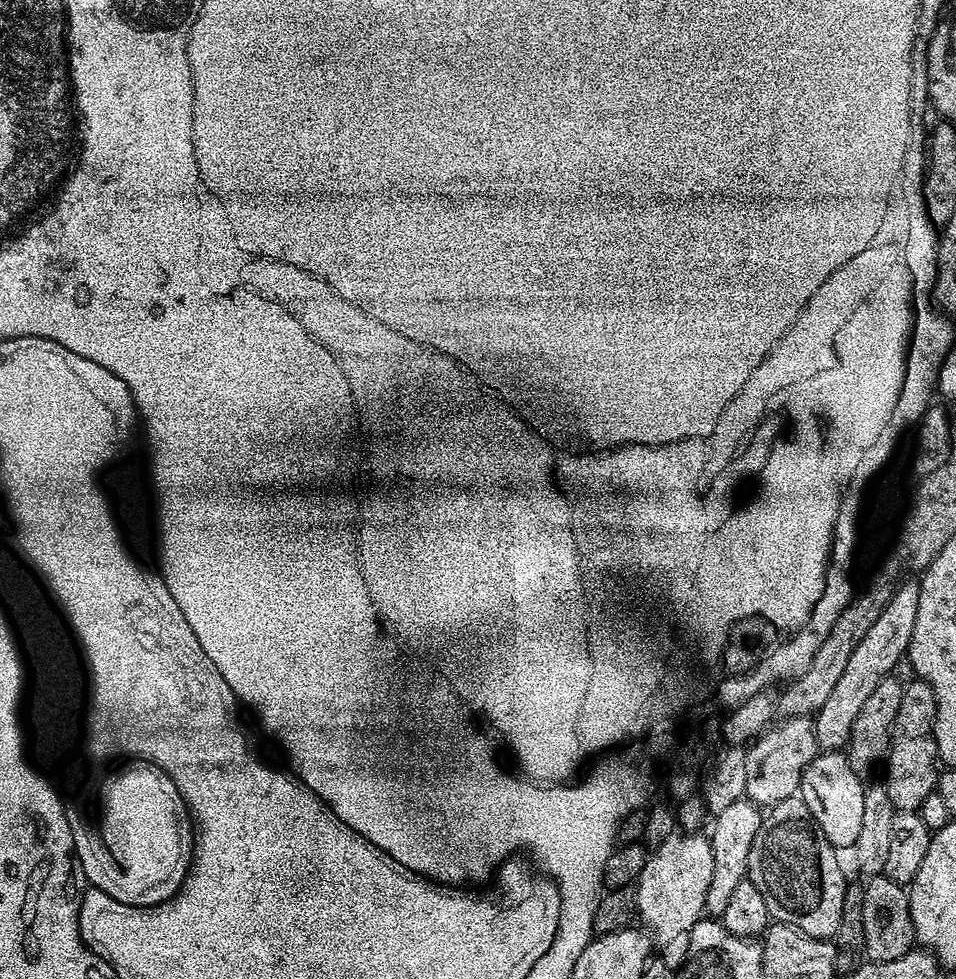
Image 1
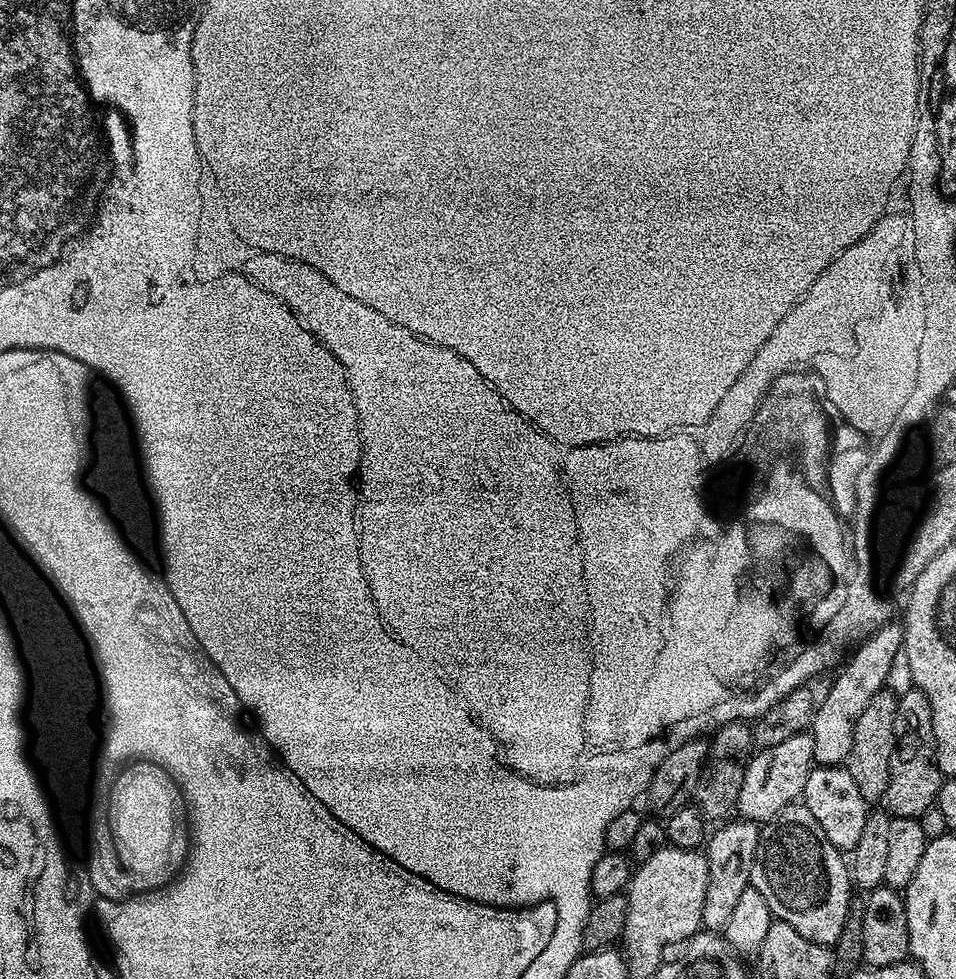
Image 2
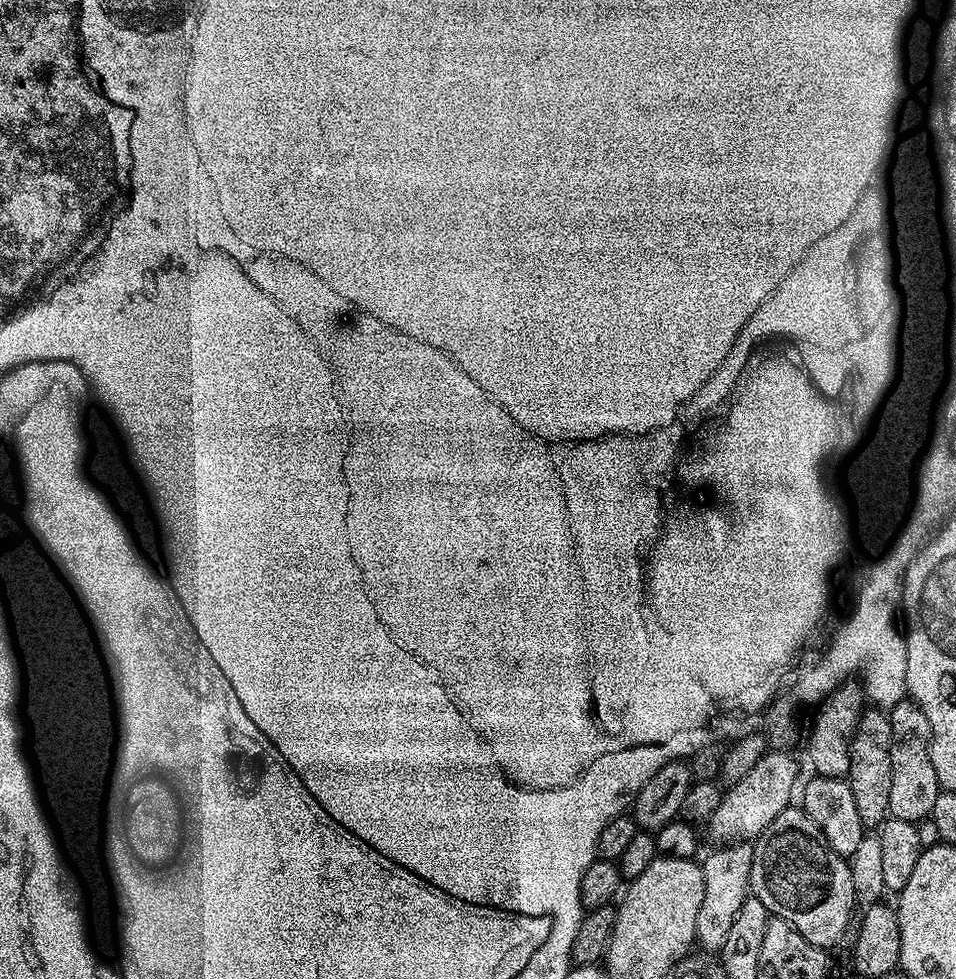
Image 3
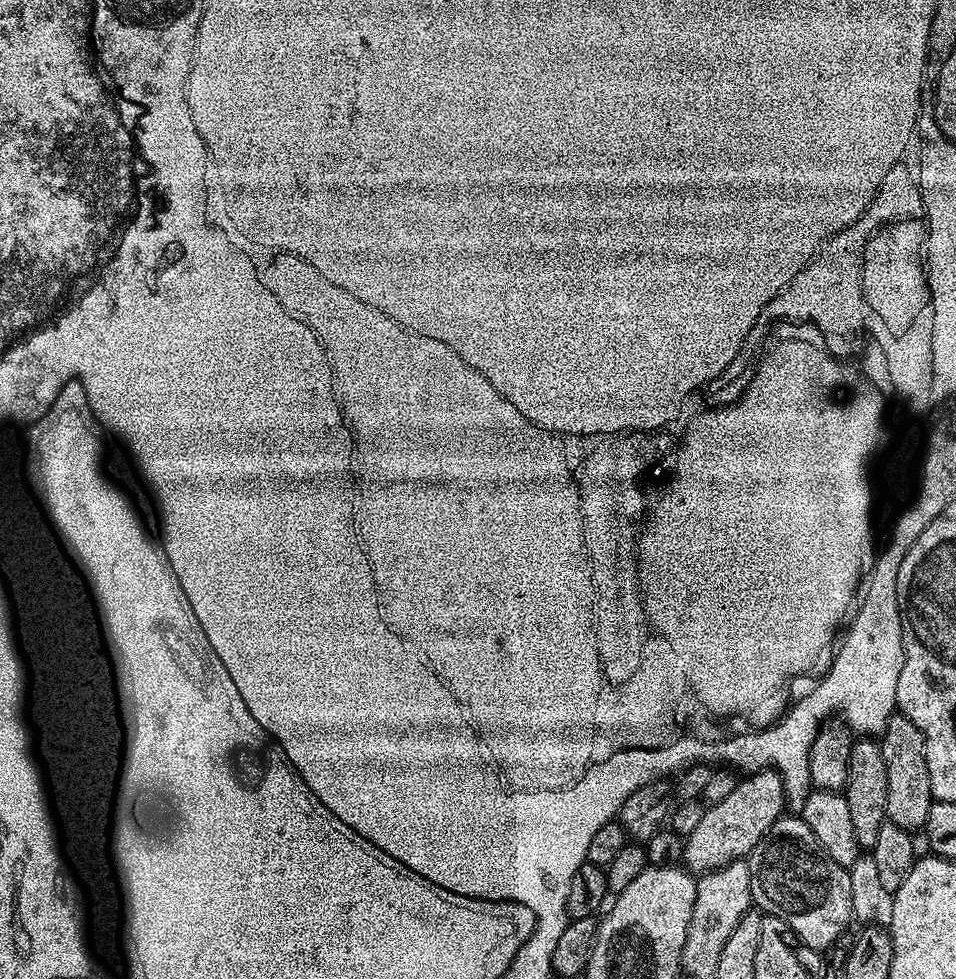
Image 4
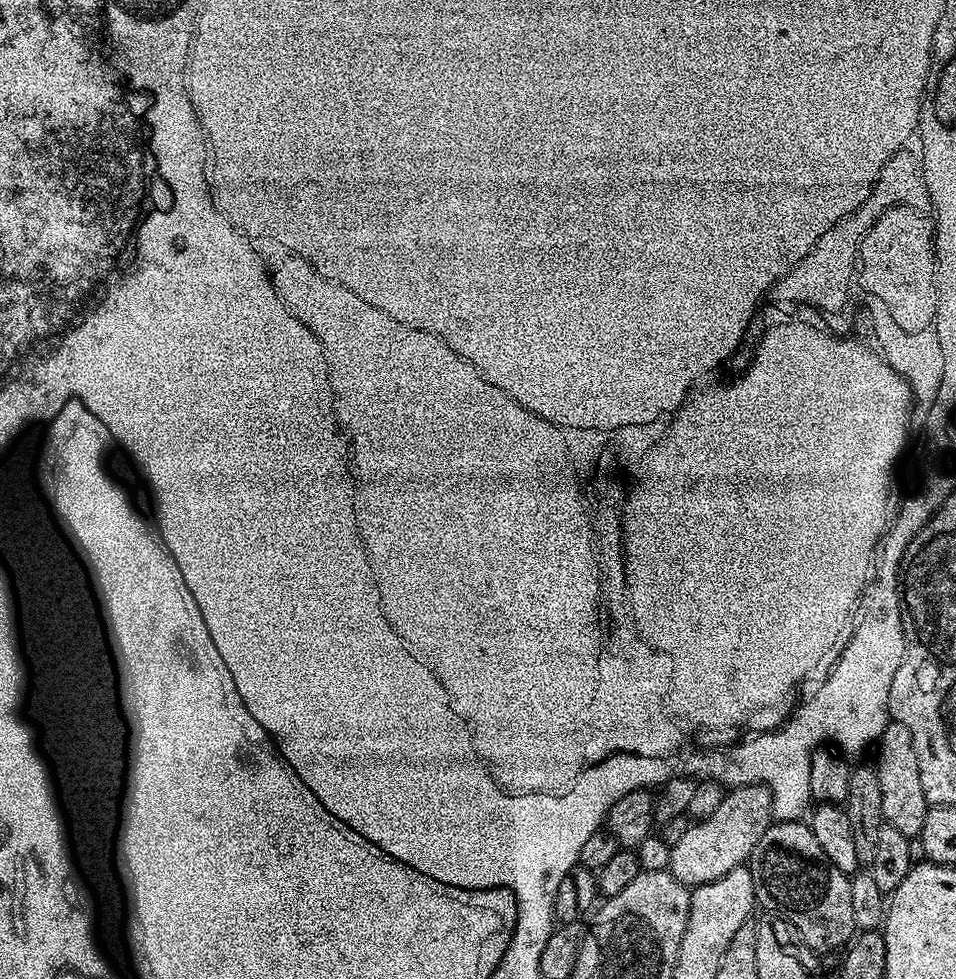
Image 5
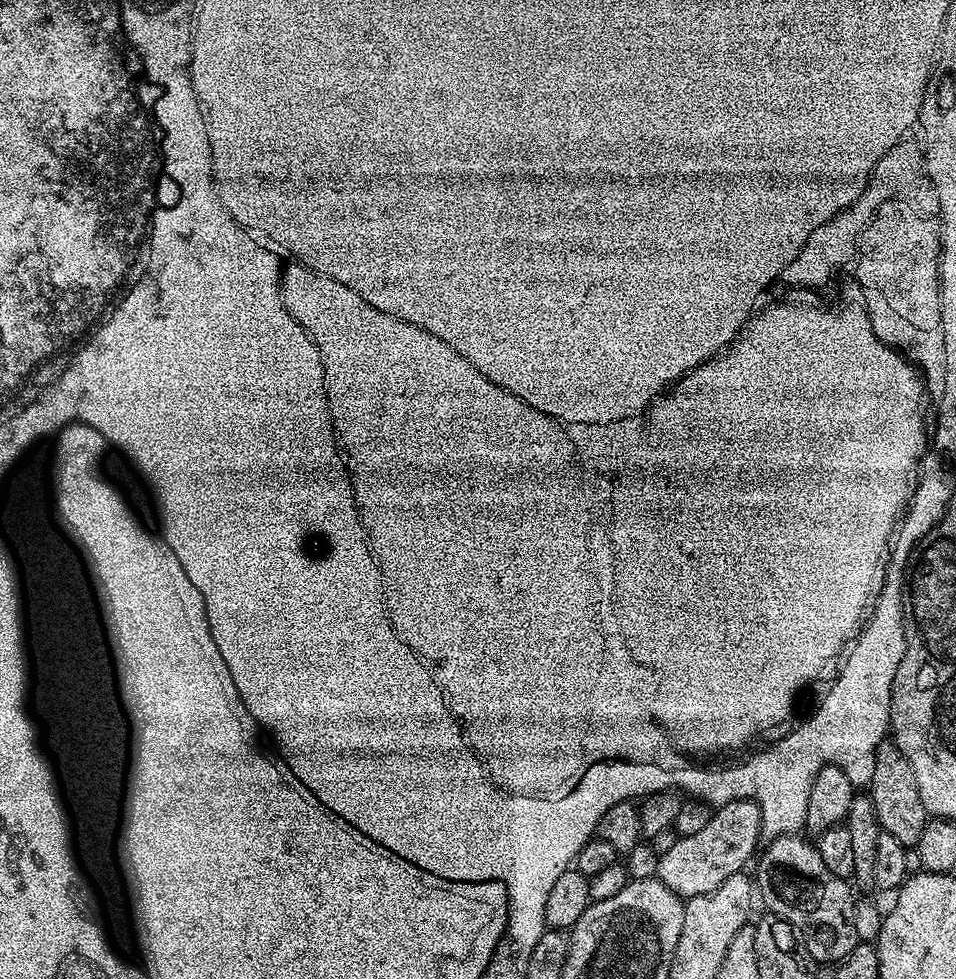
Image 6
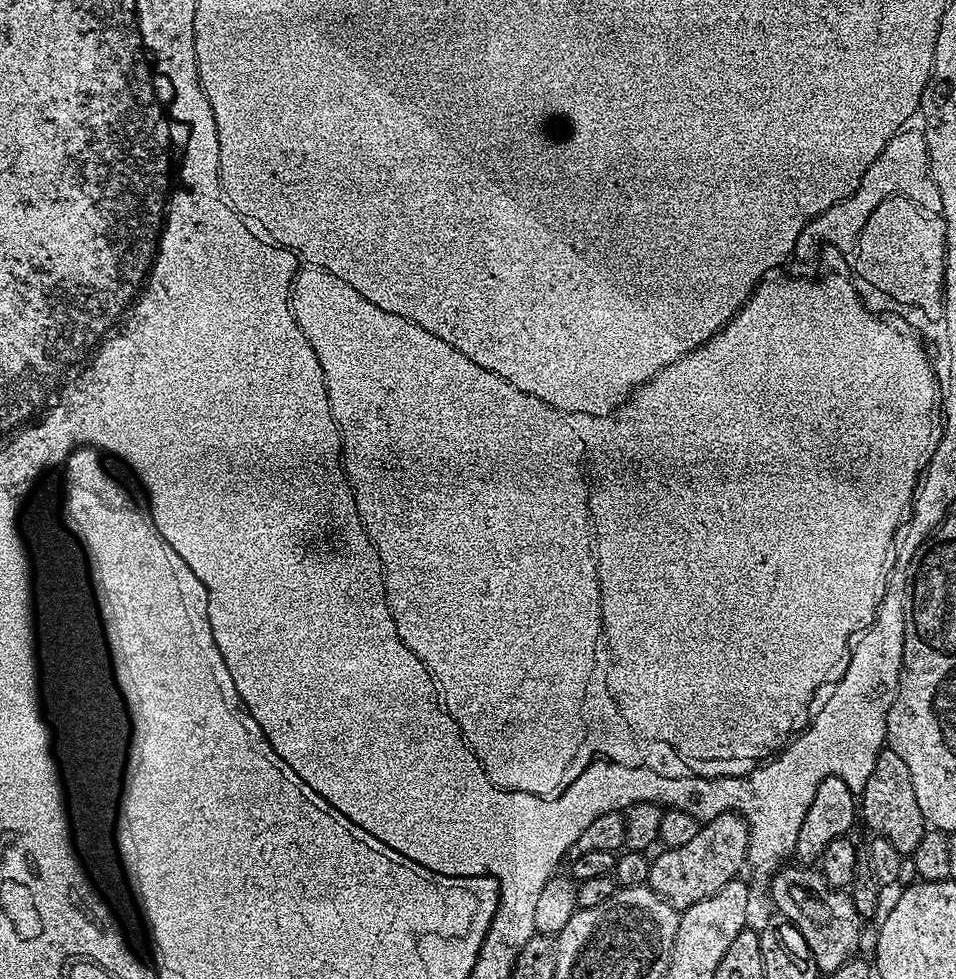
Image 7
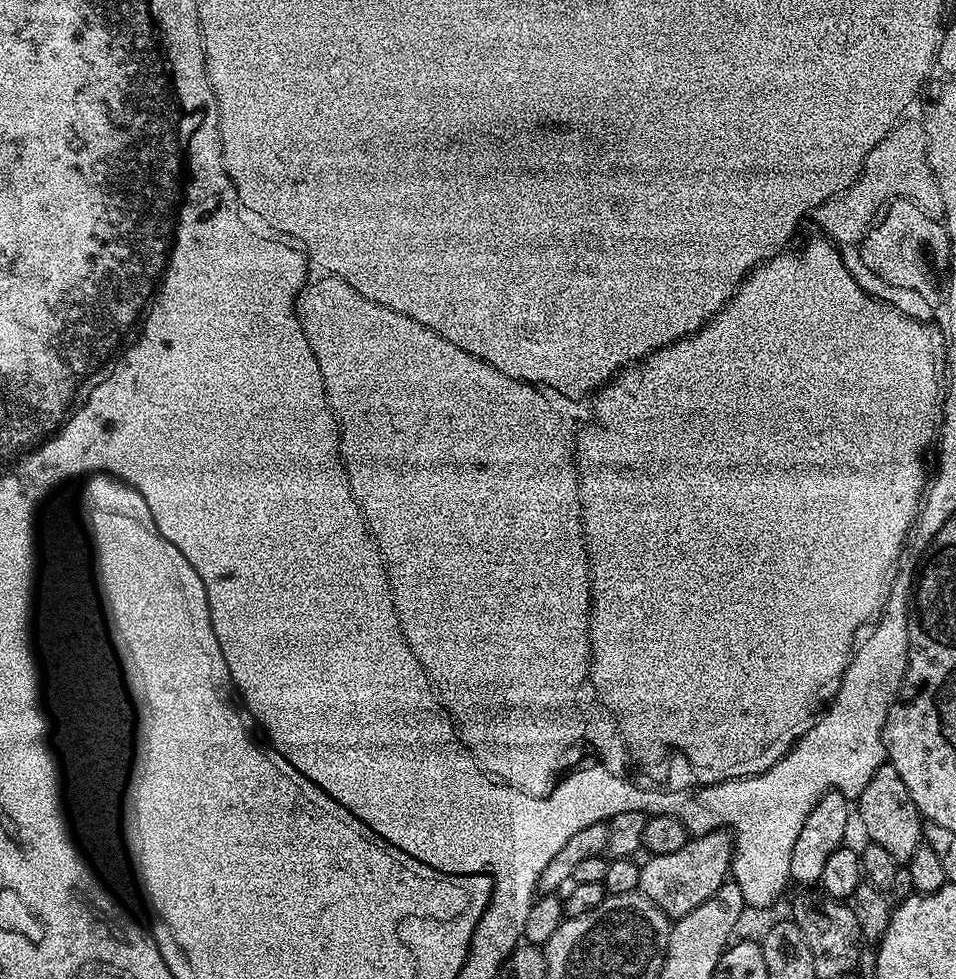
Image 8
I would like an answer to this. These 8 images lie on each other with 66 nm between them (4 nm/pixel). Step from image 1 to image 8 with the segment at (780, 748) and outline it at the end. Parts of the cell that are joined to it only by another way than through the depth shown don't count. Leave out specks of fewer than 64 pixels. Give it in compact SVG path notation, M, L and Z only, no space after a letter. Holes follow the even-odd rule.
M721 830L719 832L707 832L701 836L692 836L686 842L686 846L682 846L682 850L677 850L675 854L649 855L648 861L643 861L640 864L639 891L651 898L669 918L679 918L690 914L690 910L694 910L694 906L702 906L702 902L706 902L706 898L713 896L729 879L732 871L733 847L732 833Z

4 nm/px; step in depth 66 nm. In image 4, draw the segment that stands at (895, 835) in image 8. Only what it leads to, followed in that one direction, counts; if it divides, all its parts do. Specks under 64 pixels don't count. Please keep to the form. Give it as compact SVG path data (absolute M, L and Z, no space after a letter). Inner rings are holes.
M893 714L886 722L878 743L882 750L882 762L886 762L887 823L897 824L909 830L923 829L934 801L930 790L930 772L926 770L922 730L918 730L918 726L910 722L910 718Z

